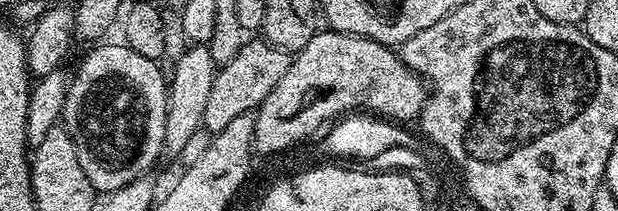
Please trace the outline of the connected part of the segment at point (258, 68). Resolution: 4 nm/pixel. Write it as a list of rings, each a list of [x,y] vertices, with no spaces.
[[[262,38],[252,39],[241,46],[240,53],[232,61],[219,65],[214,86],[210,90],[210,98],[206,101],[203,127],[209,133],[226,130],[226,126],[234,122],[234,118],[255,113],[266,94],[270,94],[270,90],[278,86],[282,74],[290,70],[292,56],[289,53],[278,50]]]

